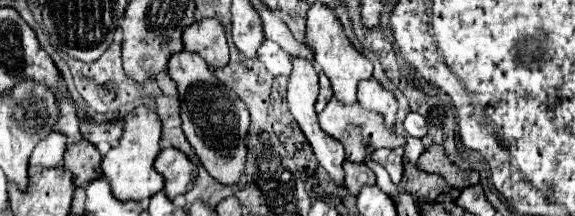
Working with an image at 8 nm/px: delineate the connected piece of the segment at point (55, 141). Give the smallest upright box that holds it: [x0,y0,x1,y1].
[29,133,67,167]

